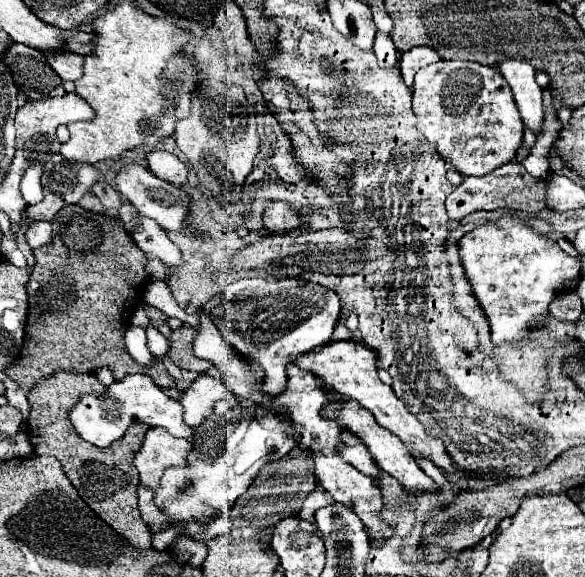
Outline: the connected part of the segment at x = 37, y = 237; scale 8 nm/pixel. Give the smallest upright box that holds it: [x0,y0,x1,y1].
[24,222,52,248]

